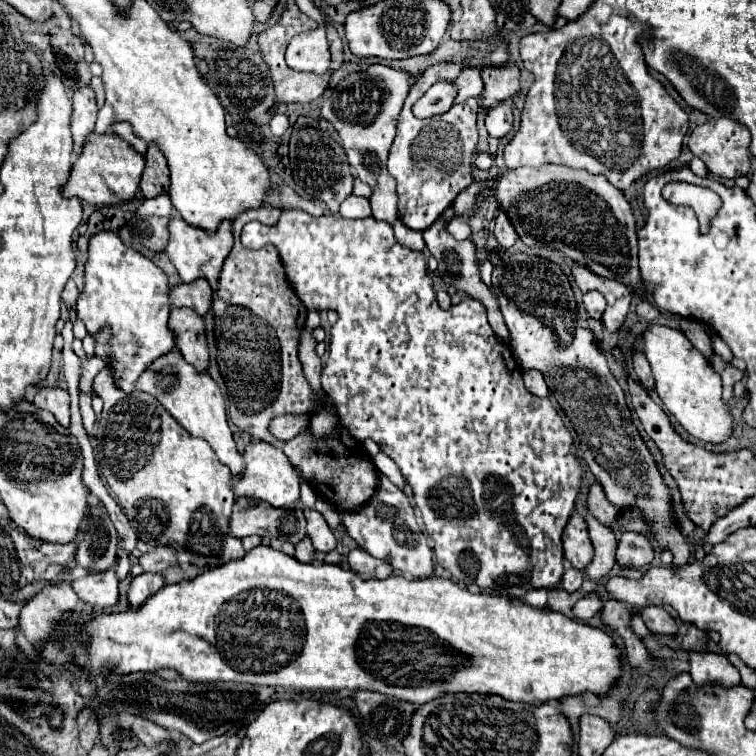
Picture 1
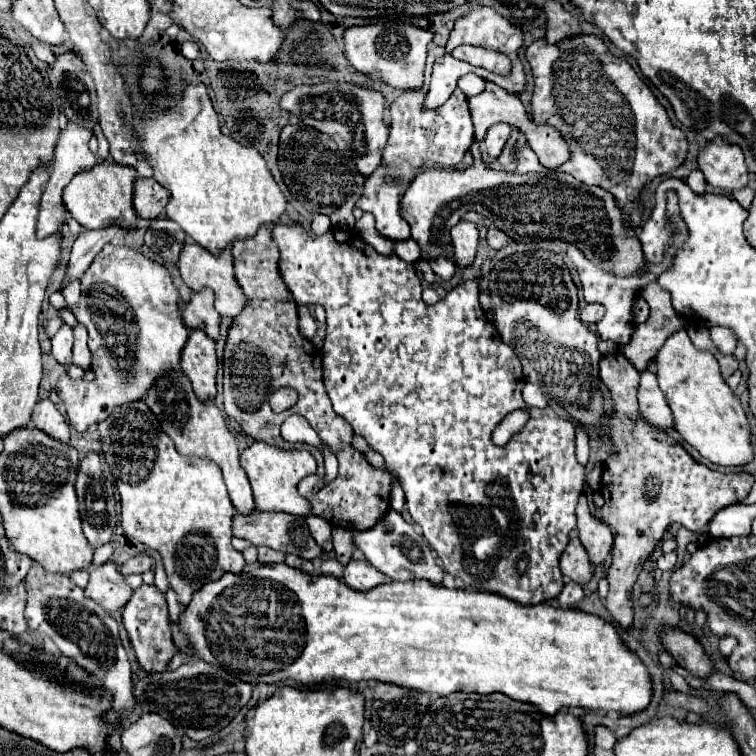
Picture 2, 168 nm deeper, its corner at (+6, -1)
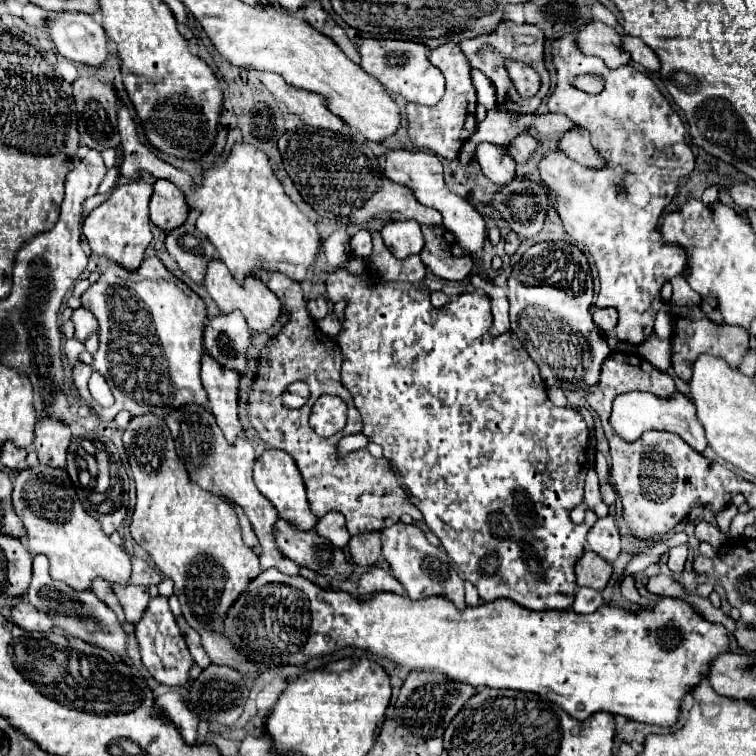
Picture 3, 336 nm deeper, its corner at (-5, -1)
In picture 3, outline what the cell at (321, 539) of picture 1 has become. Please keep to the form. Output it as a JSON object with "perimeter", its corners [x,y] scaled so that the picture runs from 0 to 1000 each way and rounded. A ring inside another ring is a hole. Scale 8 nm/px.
{"perimeter":[[[439,676],[434,681],[429,681],[421,694],[418,694],[418,702],[421,708],[431,710],[437,718],[442,718],[444,724],[458,724],[458,718],[463,716],[463,708],[458,702],[458,694],[455,694],[455,681]]]}

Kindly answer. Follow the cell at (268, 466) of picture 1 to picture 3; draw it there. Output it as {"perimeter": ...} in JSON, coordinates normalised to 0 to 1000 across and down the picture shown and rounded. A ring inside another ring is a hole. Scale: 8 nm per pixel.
{"perimeter":[[[352,594],[336,612],[336,639],[344,647],[344,652],[368,673],[368,681],[373,687],[392,692],[402,702],[415,700],[415,694],[421,692],[421,684],[410,676],[402,634],[397,628],[397,620],[392,618],[392,610],[386,607],[386,602],[381,602],[378,597],[370,597],[370,594]]]}

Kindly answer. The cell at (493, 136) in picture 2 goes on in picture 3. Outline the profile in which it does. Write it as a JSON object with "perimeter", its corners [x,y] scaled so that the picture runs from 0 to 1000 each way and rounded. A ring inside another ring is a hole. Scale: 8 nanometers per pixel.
{"perimeter":[[[635,189],[630,197],[630,213],[635,216],[640,231],[656,245],[669,245],[680,237],[683,213],[661,192]]]}

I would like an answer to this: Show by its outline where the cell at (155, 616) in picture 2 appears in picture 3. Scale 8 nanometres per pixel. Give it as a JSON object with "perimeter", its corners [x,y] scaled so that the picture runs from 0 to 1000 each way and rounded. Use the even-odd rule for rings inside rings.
{"perimeter":[[[201,790],[188,819],[180,824],[180,845],[185,851],[188,877],[196,885],[196,890],[217,906],[243,906],[249,901],[249,885],[254,880],[251,861],[243,851],[241,835],[233,827],[233,819],[222,803],[220,790]]]}

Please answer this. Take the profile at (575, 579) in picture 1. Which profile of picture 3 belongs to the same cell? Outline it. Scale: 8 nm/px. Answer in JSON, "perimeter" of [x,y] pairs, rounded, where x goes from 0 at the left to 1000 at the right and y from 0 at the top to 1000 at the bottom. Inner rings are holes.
{"perimeter":[[[765,776],[765,779],[762,779],[762,787],[759,787],[757,808],[762,808],[762,811],[783,811],[783,808],[788,808],[796,798],[799,798],[799,795],[796,795],[794,782],[780,779],[780,776]]]}

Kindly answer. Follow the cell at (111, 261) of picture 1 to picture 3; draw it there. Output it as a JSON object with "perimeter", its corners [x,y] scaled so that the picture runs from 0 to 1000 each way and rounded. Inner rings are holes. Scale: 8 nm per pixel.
{"perimeter":[[[193,340],[180,358],[164,358],[164,353],[143,348],[143,356],[108,388],[106,398],[132,427],[132,459],[119,485],[103,483],[98,488],[98,504],[132,560],[146,560],[159,544],[217,552],[220,544],[246,533],[275,536],[265,504],[265,475],[270,467],[267,438],[275,425],[270,398],[230,366],[209,340]],[[127,488],[146,507],[153,528],[143,541],[132,538],[116,517],[116,499]]]}

